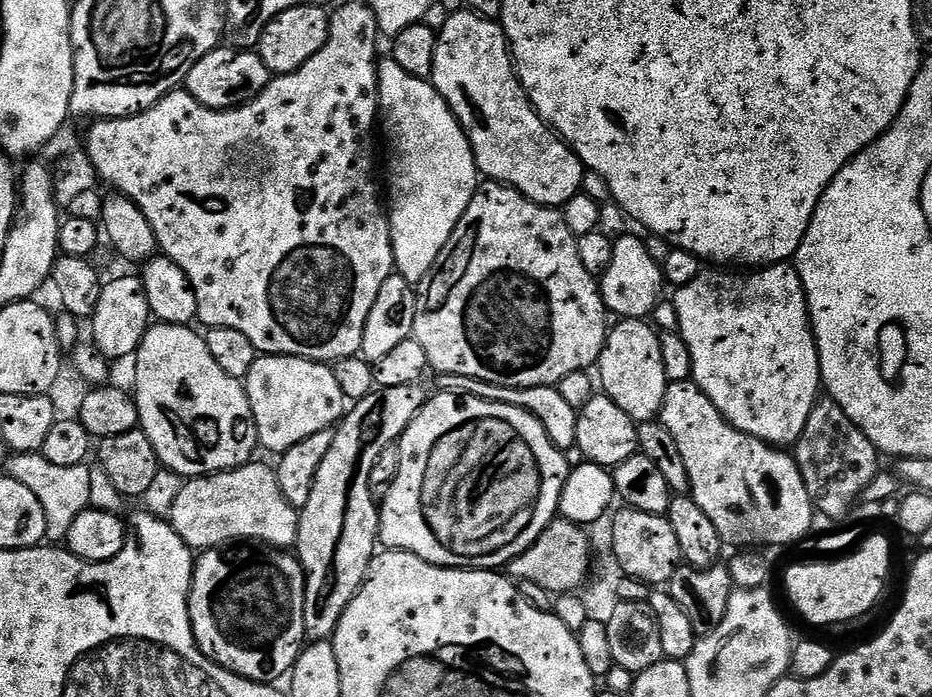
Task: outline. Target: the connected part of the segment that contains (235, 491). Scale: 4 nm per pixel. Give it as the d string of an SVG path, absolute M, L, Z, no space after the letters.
M249 462L241 468L232 468L229 472L217 472L211 476L197 476L185 483L183 490L176 496L170 513L172 529L188 543L193 550L209 548L223 549L224 544L240 542L259 542L270 548L288 550L293 547L298 538L300 513L290 506L282 494L282 486L278 486L278 478L271 467L264 464Z

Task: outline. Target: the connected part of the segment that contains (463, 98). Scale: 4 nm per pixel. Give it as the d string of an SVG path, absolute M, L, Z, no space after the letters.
M467 10L451 13L447 19L448 21L438 28L430 82L458 118L472 147L479 175L489 181L508 184L511 188L518 189L525 198L536 204L560 208L581 191L586 169L575 152L545 124L544 119L529 102L524 87L516 76L516 66L512 62L503 27L497 21L488 20L477 12Z

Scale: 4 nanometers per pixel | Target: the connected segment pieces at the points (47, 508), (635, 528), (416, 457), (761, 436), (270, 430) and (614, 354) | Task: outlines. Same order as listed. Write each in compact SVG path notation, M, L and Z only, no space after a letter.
M25 452L9 455L7 475L13 480L22 482L26 490L34 493L34 498L42 506L46 514L46 537L52 542L67 541L70 526L78 514L89 508L90 498L90 467L87 463L78 466L58 466L50 462L40 452Z
M629 507L623 511L611 517L612 552L620 563L621 573L624 576L635 576L649 586L667 585L682 564L678 538L674 538L674 530L667 515L655 516Z
M437 391L429 395L426 406L412 419L410 426L398 436L400 457L394 482L383 493L380 509L379 543L385 549L398 552L409 552L434 566L443 568L479 568L481 570L503 569L514 558L518 558L546 530L551 520L557 519L560 510L560 495L570 471L563 451L554 446L552 439L546 434L542 422L526 410L515 408L509 404L499 404L496 400L483 400L477 396L463 396Z
M788 262L749 271L752 272L749 276L735 276L732 273L735 271L732 270L712 271L716 272L701 271L700 276L694 278L694 282L677 288L674 292L674 303L680 323L679 334L686 342L692 359L692 380L704 391L706 398L710 398L710 402L714 402L716 409L738 430L742 430L746 434L773 446L795 445L802 434L802 430L806 430L806 418L810 418L810 410L814 410L816 401L822 392L820 359L816 349L816 339L812 333L812 321L808 319L808 303L804 297L804 287L800 281L800 276L797 274L795 267Z
M257 355L246 377L246 391L250 410L254 414L259 447L269 448L275 454L282 454L290 446L302 442L302 438L310 438L310 434L318 434L318 430L332 428L346 412L342 386L338 386L335 371L327 363L304 360L301 356Z
M621 319L615 327L608 333L607 340L604 341L604 349L600 355L598 361L598 369L600 368L600 380L598 376L598 384L602 387L603 395L609 396L614 402L618 402L619 408L626 410L626 414L630 414L630 418L637 422L652 422L657 419L660 415L660 408L664 405L664 395L668 389L670 381L666 378L666 370L662 366L662 346L660 345L660 338L657 329L653 327L651 323L645 322L644 320L625 320Z

